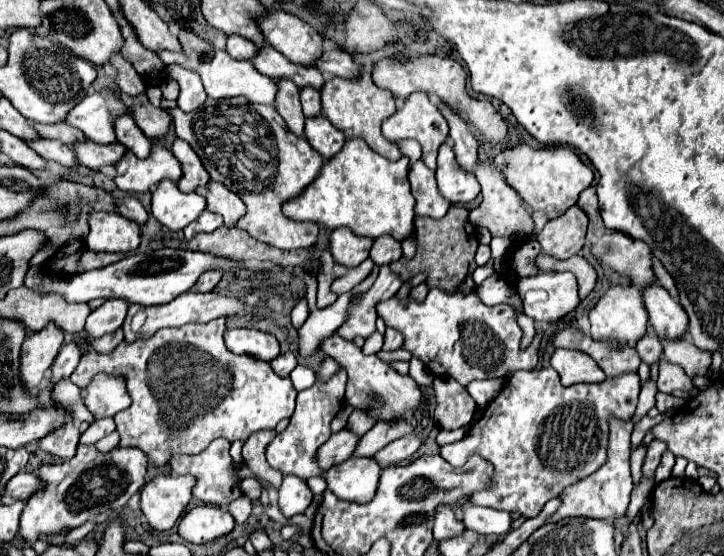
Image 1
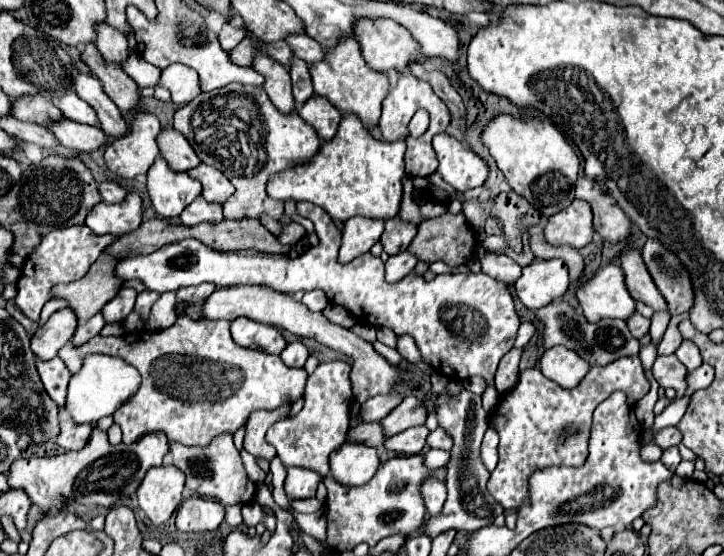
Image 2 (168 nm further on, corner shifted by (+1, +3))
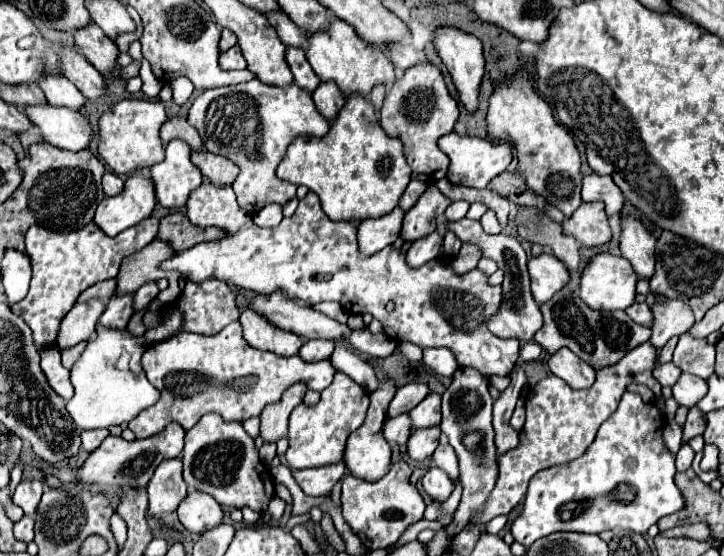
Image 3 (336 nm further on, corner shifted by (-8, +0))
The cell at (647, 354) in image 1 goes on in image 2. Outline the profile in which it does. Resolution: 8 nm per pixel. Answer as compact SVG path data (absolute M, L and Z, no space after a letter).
M634 312L634 316L630 316L630 320L626 324L628 324L628 328L630 328L630 332L632 332L634 338L642 338L650 330L650 320L644 318L638 312Z

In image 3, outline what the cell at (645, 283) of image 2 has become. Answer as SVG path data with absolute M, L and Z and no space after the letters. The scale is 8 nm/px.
M635 217L621 221L621 257L625 257L639 279L651 279L655 273L655 239Z

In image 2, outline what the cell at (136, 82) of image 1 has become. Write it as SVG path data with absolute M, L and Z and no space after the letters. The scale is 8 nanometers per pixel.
M100 24L96 32L96 48L104 56L104 60L122 64L128 58L128 42L126 34L118 32L116 28L110 28L110 24Z

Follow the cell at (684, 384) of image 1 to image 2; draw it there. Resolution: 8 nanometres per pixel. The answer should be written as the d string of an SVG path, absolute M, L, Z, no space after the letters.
M658 356L652 366L652 376L662 388L674 388L678 396L686 392L686 374L688 370L684 364L674 356Z

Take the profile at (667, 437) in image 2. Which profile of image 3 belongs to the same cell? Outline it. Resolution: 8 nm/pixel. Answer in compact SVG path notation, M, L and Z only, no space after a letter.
M691 407L687 413L687 421L683 425L683 443L689 443L693 437L703 435L703 427L705 427L705 415L699 409Z

